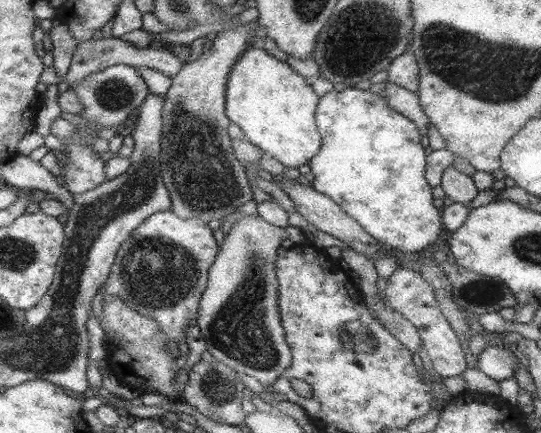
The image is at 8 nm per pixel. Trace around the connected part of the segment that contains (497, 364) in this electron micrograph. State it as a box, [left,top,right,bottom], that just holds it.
[478,346,522,381]

